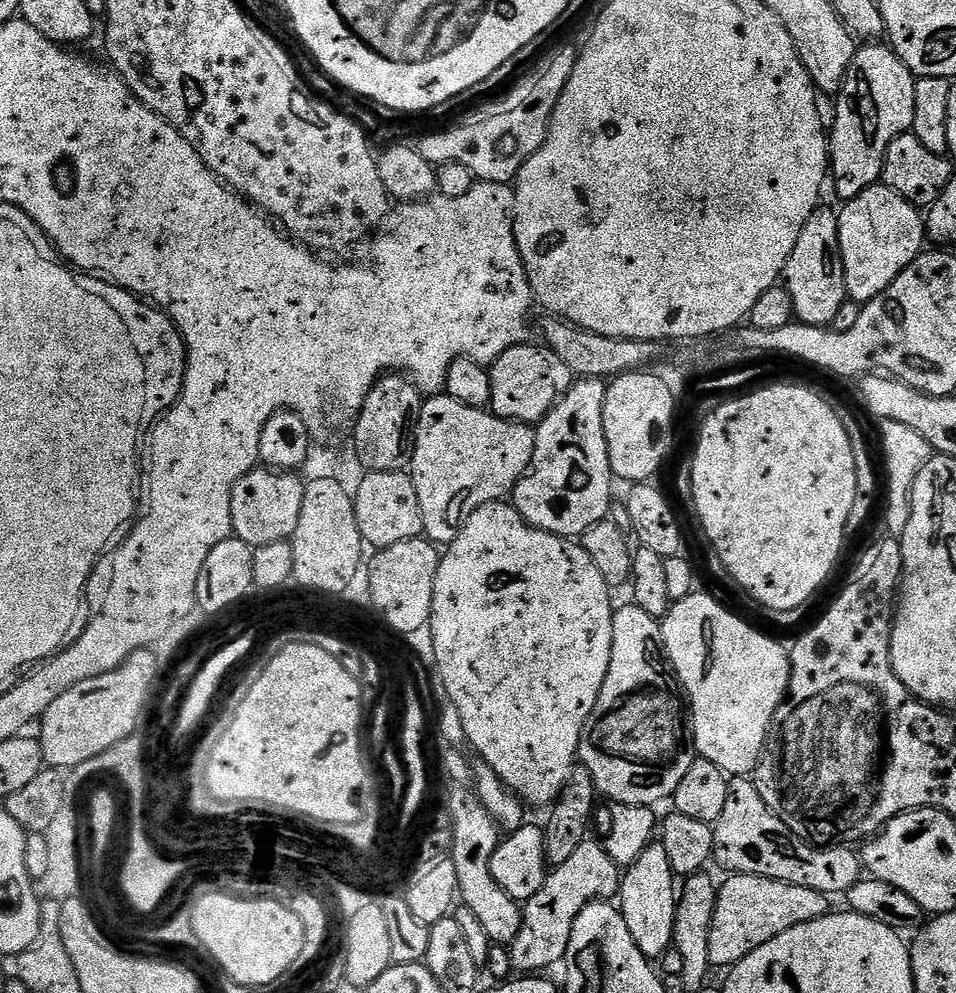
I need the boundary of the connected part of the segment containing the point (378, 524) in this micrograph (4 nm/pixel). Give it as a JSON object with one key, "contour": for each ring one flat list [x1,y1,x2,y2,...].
{"contour":[[407,471,403,472,369,472,363,473,364,477,360,480,356,492,354,488,354,514,358,522,360,537,365,545,379,550,396,545,397,542,406,542,407,540,418,540,424,536,424,523,422,522,422,506,418,506,418,490,414,490,414,482]]}

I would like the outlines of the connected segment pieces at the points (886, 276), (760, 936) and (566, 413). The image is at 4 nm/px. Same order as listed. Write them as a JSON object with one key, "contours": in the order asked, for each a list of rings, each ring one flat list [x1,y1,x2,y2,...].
{"contours":[[[883,182,871,184,869,188,862,190,862,194,847,201,843,207,844,209,839,209,838,215,840,218,840,249,848,295,853,301,867,302,878,298,878,294,885,292,896,281,898,274,902,274,902,270,906,270,906,266,910,266,910,262,914,262,917,256,925,251,925,217,917,205,899,196,894,189]],[[743,874,727,878,725,884,719,885,714,922,710,926,710,962,716,970,732,969,746,954,754,954,758,946,766,946,770,938,778,938,778,934,786,934,786,930,802,926,802,922,814,922,814,918,822,918,830,911,829,897,810,890,810,886,794,886,774,878]],[[577,379,536,428,532,467,510,493,511,503,530,526,580,538,609,515,614,477,604,433,605,387,603,380]]]}

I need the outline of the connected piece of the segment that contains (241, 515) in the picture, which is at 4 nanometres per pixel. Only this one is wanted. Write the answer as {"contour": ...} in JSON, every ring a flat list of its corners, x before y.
{"contour":[[257,466,246,473,234,486,230,498,235,539,246,542,253,550,270,546,271,543,291,541,294,530,298,530,304,497,305,481,298,477,299,475,273,470,267,466]]}

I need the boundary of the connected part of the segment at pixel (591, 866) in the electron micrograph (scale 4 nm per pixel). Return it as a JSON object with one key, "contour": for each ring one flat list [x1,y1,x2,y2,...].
{"contour":[[584,840,582,846,578,846,578,850,570,854,570,858,566,858,566,862,555,865,549,871,542,890,538,890,538,894,534,894,534,898,523,905,524,925,510,945,512,964,521,968,521,973,540,974,543,973,543,968,548,968,559,960,561,963,567,957,570,930,578,914,582,914,587,904,611,901,619,893,621,865,610,858,603,843,595,844,594,840]]}

